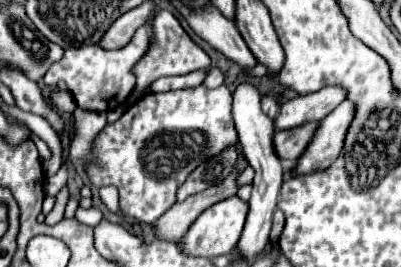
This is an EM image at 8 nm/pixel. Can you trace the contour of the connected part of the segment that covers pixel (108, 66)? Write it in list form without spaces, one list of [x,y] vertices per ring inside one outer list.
[[[141,26],[133,40],[121,48],[121,50],[103,50],[98,44],[81,44],[76,47],[69,47],[64,50],[63,58],[55,62],[49,72],[45,74],[45,84],[47,86],[57,86],[59,82],[65,82],[69,92],[73,94],[75,102],[83,110],[95,110],[99,112],[101,106],[91,106],[95,100],[111,100],[117,98],[119,104],[125,102],[125,98],[133,92],[135,88],[135,74],[133,66],[145,56],[145,50],[149,50],[151,38],[149,30]]]

